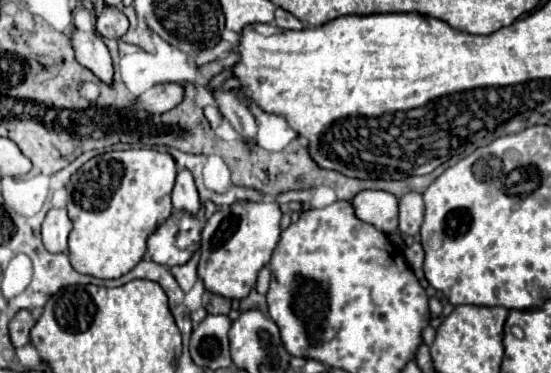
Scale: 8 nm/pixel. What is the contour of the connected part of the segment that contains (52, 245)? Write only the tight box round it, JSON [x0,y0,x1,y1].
[42,210,72,252]

